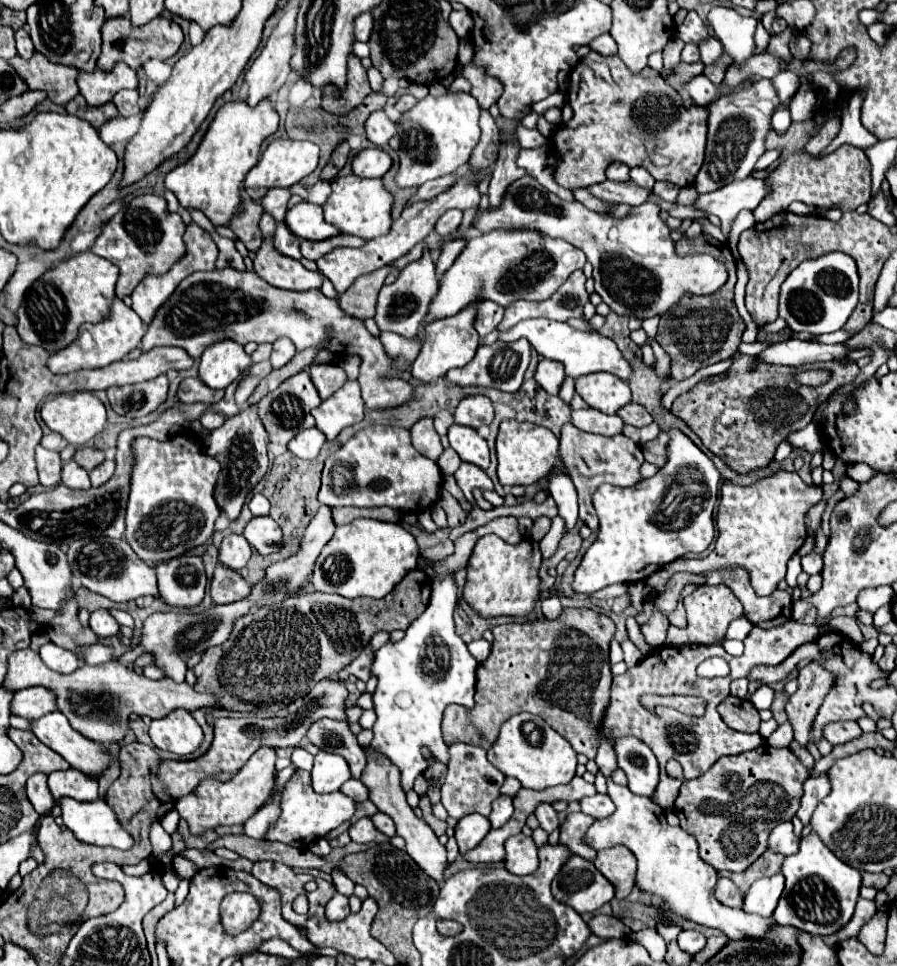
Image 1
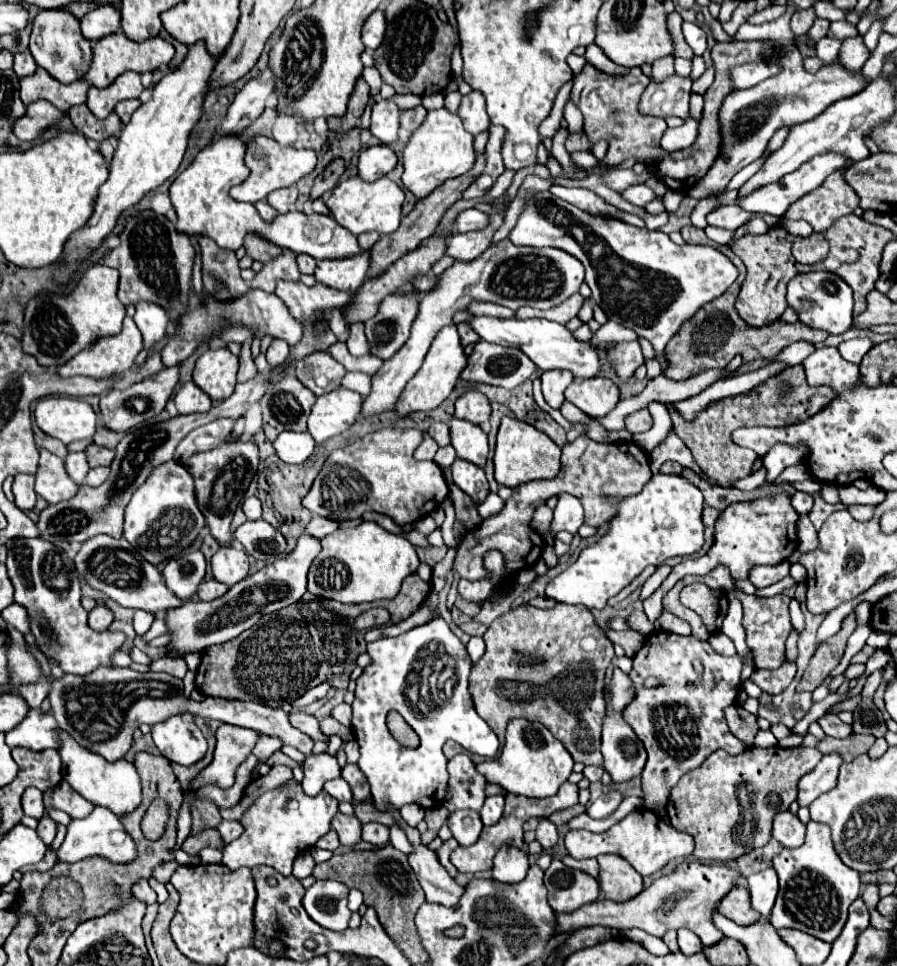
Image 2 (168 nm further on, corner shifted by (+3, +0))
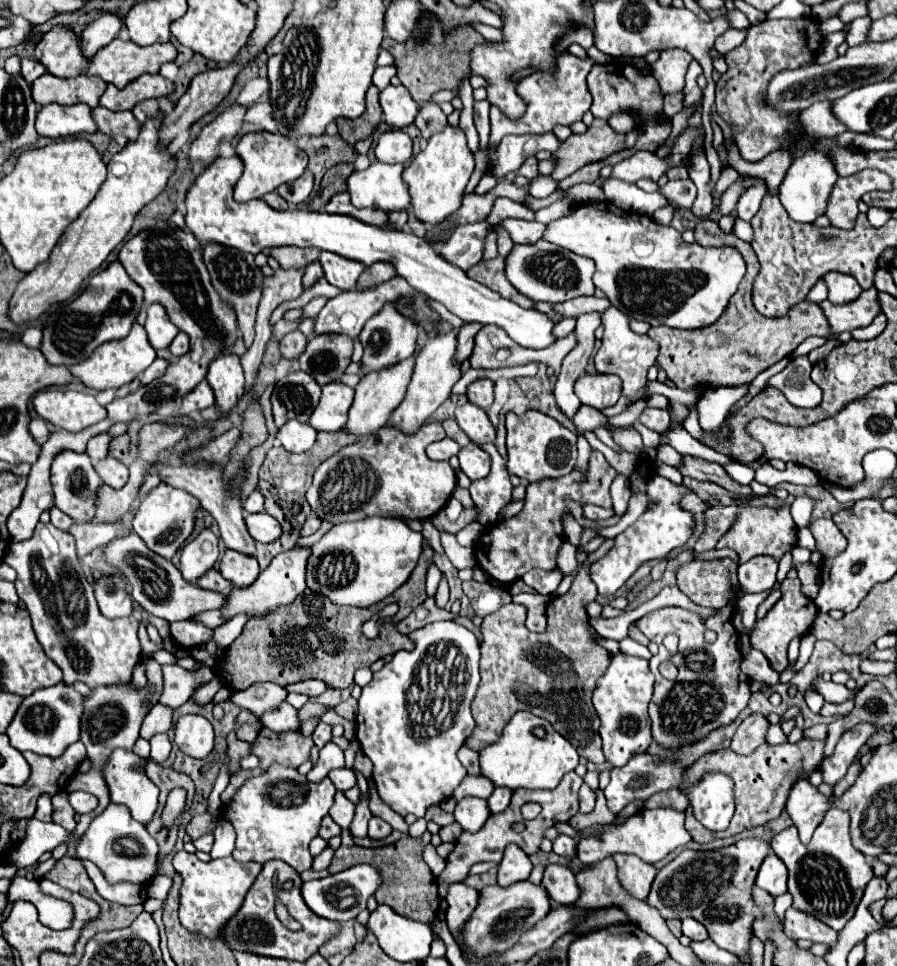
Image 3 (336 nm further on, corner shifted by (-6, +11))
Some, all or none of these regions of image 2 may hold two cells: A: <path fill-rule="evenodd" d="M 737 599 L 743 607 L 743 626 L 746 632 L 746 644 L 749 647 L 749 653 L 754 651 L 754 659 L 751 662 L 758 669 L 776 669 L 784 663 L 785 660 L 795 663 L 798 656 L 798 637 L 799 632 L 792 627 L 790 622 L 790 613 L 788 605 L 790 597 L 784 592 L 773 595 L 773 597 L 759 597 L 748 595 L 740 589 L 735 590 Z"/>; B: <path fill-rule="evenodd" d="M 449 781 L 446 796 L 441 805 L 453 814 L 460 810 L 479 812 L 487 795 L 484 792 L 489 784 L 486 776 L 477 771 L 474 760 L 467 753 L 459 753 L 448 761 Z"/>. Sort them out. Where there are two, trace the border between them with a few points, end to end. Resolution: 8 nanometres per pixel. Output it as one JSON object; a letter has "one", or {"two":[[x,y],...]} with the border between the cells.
{"A":{"two":[[792,627],[783,643],[783,656],[785,659]]},"B":"one"}

